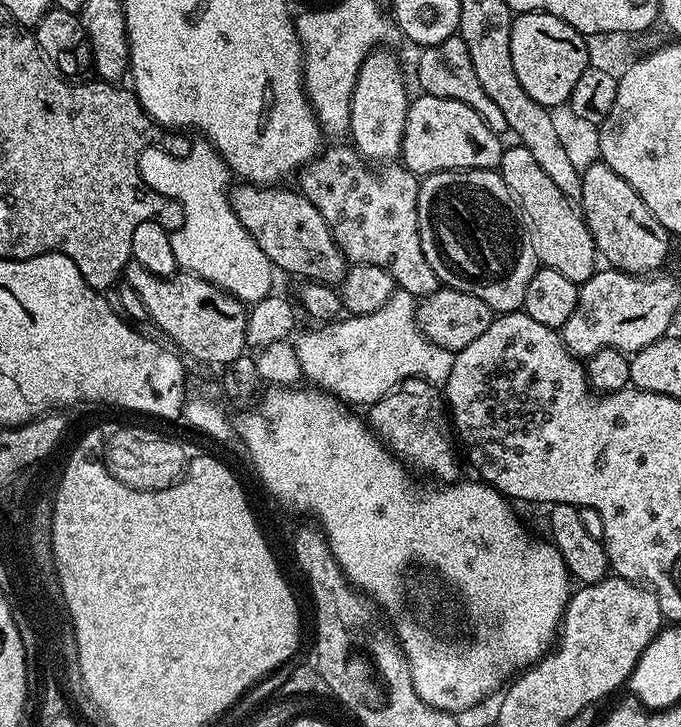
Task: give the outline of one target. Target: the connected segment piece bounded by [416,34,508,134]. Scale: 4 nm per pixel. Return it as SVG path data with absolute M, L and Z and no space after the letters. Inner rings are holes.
M459 34L437 44L429 44L421 52L424 53L416 64L416 80L420 83L421 93L462 102L478 113L486 122L486 126L490 126L490 130L501 134L508 132L506 117L502 115L502 110L498 110L498 105L487 96L486 90L482 90L478 77L474 75L474 66L470 62L470 50L466 50L466 42L462 42Z

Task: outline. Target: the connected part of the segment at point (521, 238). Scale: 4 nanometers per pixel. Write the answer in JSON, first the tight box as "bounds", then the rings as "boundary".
{"bounds":[419,168,538,314],"boundary":[[[463,168],[457,172],[436,172],[423,177],[419,186],[422,254],[441,285],[482,298],[496,314],[521,311],[526,286],[530,286],[530,278],[534,278],[538,267],[536,246],[499,171]]]}

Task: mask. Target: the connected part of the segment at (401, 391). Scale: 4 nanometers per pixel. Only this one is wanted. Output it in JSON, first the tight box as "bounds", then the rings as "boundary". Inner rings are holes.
{"bounds":[366,376,461,482],"boundary":[[[412,376],[371,405],[369,412],[372,413],[367,413],[366,420],[372,431],[380,437],[388,451],[403,460],[405,465],[411,466],[417,473],[429,472],[437,476],[440,482],[452,482],[461,475],[456,465],[457,445],[454,443],[446,397],[437,385]]]}

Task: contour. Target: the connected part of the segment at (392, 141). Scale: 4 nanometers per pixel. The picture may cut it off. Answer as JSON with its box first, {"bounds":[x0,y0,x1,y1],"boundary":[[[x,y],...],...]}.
{"bounds":[348,50,410,162],"boundary":[[[373,50],[358,70],[349,112],[348,132],[351,143],[365,161],[392,162],[400,156],[400,143],[404,137],[406,114],[410,103],[408,88],[404,85],[404,72],[388,52]]]}

